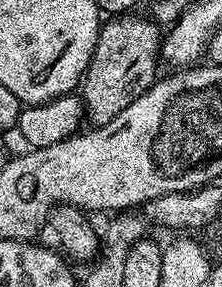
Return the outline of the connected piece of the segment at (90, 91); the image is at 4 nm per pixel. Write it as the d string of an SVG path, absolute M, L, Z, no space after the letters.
M116 16L101 25L94 56L84 73L82 97L86 118L89 123L92 122L96 126L104 126L110 120L114 120L114 116L118 116L118 112L122 112L122 108L126 108L138 96L145 94L158 78L156 61L159 63L162 58L161 27L148 16L145 18L128 17L132 16Z

